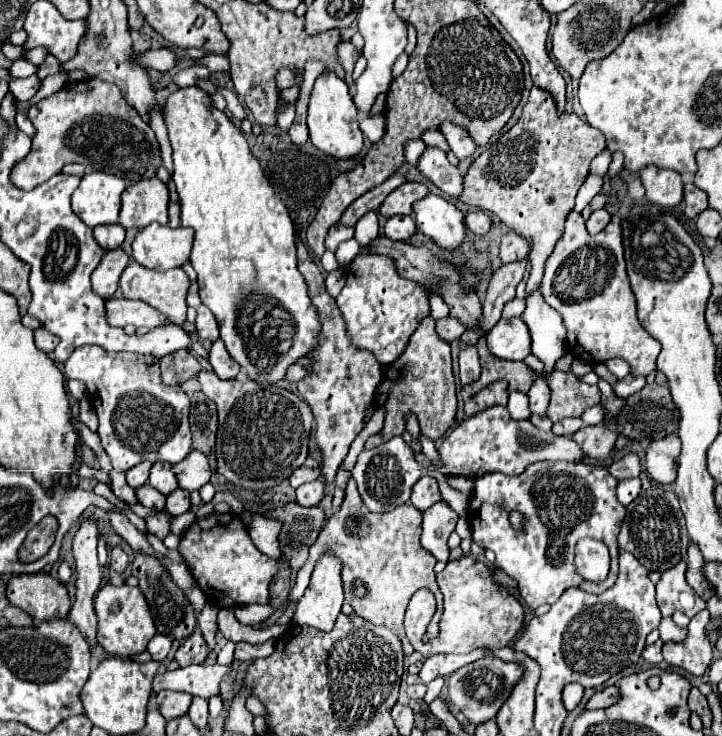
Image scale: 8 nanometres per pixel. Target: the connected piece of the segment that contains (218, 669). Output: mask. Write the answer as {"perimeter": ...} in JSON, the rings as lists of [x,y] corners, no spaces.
{"perimeter":[[[194,664],[186,668],[176,668],[172,672],[164,672],[154,678],[154,692],[178,690],[208,700],[212,696],[220,696],[220,678],[230,670],[232,664],[228,666]]]}

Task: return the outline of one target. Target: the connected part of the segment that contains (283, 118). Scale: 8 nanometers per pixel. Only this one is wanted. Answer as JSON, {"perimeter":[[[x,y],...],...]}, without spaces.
{"perimeter":[[[279,95],[277,107],[280,114],[277,117],[277,124],[283,131],[288,131],[295,118],[295,105],[292,103],[284,104]]]}

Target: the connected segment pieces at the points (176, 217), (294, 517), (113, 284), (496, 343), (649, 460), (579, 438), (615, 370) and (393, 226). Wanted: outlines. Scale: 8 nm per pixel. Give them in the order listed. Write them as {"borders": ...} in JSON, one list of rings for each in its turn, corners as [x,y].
{"borders":[[[[172,179],[168,182],[168,188],[170,188],[170,206],[168,206],[168,212],[170,212],[170,226],[176,228],[180,226],[180,202],[178,202],[178,192]]],[[[290,502],[284,508],[266,512],[266,516],[278,518],[282,522],[280,532],[282,560],[288,562],[292,568],[300,568],[308,560],[308,548],[316,542],[322,530],[324,524],[322,508],[318,506],[304,508],[296,502]]],[[[122,248],[108,250],[98,268],[92,272],[92,290],[104,300],[112,298],[118,288],[118,278],[126,266],[128,254]]],[[[522,318],[500,320],[488,334],[486,344],[492,356],[502,360],[524,360],[530,354],[530,332]]],[[[676,433],[656,440],[646,452],[646,472],[658,484],[672,484],[677,477],[681,441]]],[[[600,424],[600,426],[584,426],[572,438],[580,444],[580,448],[584,448],[588,458],[606,460],[614,452],[614,442],[618,434],[612,428]]],[[[614,358],[614,360],[608,360],[606,366],[610,368],[610,372],[616,376],[616,378],[626,378],[630,374],[630,368],[628,368],[628,362],[626,360],[620,360],[620,358]]],[[[392,216],[386,222],[386,236],[390,240],[408,240],[418,232],[412,216]]]]}

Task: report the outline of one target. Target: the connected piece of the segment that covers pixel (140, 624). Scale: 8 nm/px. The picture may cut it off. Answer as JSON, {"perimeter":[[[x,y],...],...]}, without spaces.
{"perimeter":[[[106,584],[98,590],[94,598],[94,610],[98,616],[96,640],[112,656],[128,658],[132,654],[144,652],[150,638],[156,634],[148,602],[144,600],[144,594],[140,592],[140,588],[132,588],[128,584],[122,584],[122,586]]]}

